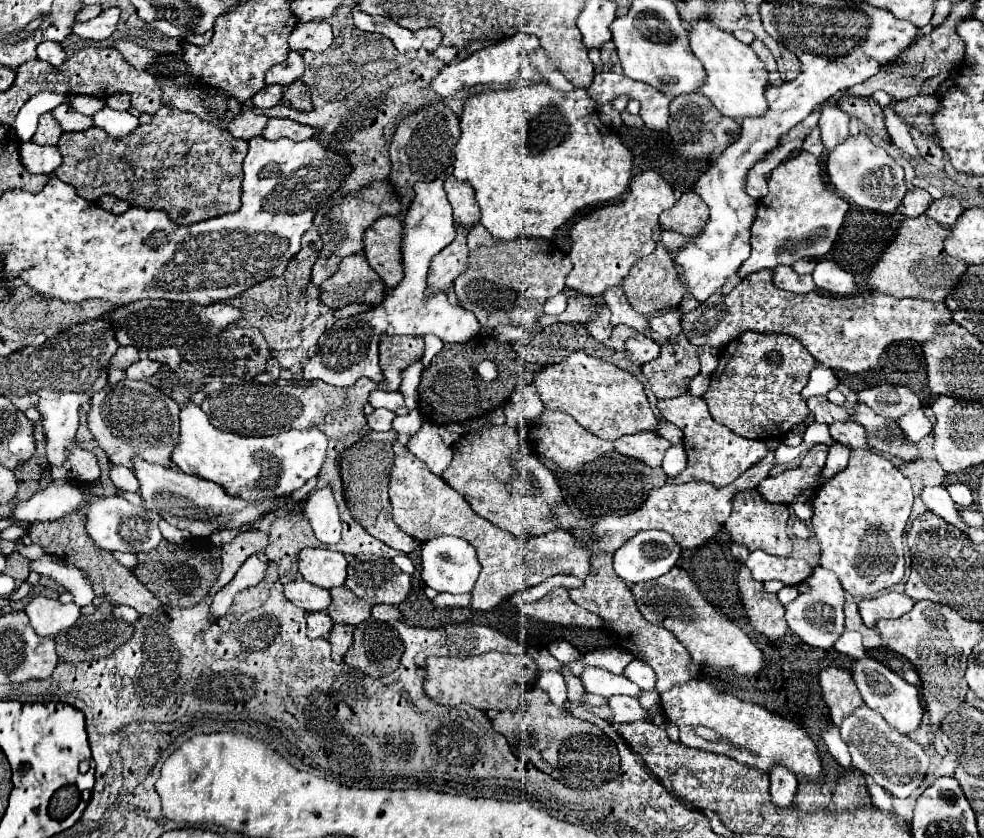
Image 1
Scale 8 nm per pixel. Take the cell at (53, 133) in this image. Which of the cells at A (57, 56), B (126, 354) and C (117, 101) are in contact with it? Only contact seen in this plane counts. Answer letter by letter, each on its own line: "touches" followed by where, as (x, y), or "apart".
A: apart
B: apart
C: apart

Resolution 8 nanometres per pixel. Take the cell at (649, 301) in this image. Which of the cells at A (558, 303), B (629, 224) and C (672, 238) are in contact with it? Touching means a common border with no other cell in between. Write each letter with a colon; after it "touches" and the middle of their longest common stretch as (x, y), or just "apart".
A: apart
B: touches (635, 263)
C: touches (665, 248)

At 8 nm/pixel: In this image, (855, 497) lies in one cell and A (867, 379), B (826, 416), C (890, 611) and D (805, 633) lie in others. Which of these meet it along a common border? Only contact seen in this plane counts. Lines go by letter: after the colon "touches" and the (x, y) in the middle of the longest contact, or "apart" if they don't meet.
A: apart
B: apart
C: touches (872, 595)
D: touches (836, 578)

